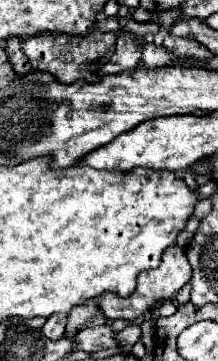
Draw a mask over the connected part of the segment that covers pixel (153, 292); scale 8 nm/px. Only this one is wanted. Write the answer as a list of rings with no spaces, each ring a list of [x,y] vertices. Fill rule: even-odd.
[[[175,244],[175,246],[169,246],[169,248],[165,250],[165,254],[163,254],[163,258],[161,258],[161,264],[159,264],[157,268],[139,274],[139,284],[137,284],[137,288],[135,288],[135,292],[133,292],[131,296],[119,298],[119,296],[113,294],[113,292],[101,294],[101,296],[99,296],[99,308],[101,308],[101,312],[103,312],[107,318],[111,318],[111,320],[121,318],[121,320],[127,320],[127,322],[135,320],[137,316],[147,314],[147,312],[153,308],[155,302],[173,298],[173,296],[191,280],[191,278],[187,278],[187,266],[189,266],[189,262],[187,262],[185,250],[179,248],[177,244]]]

